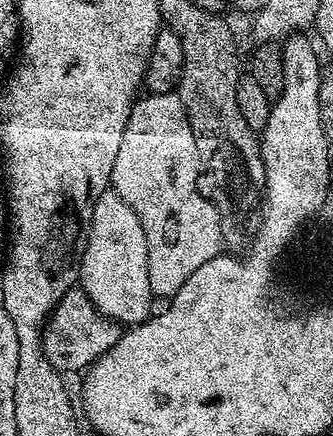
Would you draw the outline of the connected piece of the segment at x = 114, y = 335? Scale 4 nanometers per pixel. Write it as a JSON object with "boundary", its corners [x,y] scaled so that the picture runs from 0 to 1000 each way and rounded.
{"boundary":[[[222,658],[198,667],[177,686],[171,702],[147,722],[135,752],[123,757],[123,794],[129,814],[183,853],[240,858],[306,819],[363,773],[366,748],[327,727],[312,727],[273,695],[273,686],[240,658]]]}

